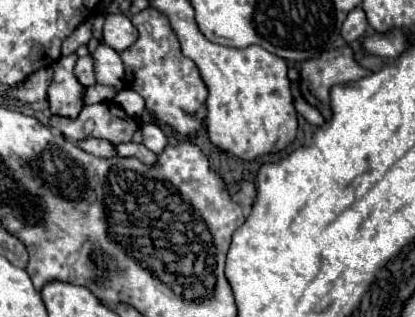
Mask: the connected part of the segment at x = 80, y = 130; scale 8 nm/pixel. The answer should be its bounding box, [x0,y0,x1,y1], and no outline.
[61,103,137,143]

